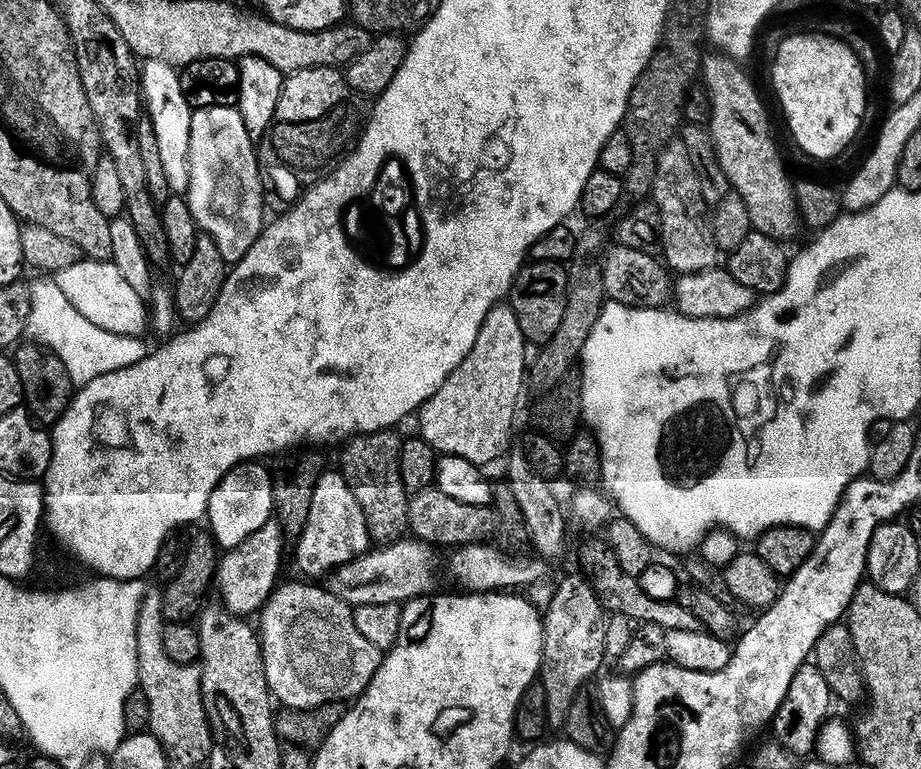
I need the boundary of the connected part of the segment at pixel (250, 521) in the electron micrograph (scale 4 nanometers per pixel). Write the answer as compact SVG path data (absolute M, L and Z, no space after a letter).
M260 462L240 464L214 490L214 494L208 503L206 521L212 529L210 535L221 549L231 550L242 546L262 526L273 523L276 503L272 493L273 473L264 469Z

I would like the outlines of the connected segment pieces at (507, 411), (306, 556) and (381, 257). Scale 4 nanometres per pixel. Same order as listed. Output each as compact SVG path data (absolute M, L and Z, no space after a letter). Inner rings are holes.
M507 303L497 304L486 318L478 334L478 342L474 342L474 350L470 350L470 354L450 374L448 381L420 409L419 435L425 442L444 456L457 456L477 466L494 463L503 454L512 436L512 423L516 420L516 407L520 404L524 384L526 388L527 347L529 345L522 334L522 326L518 326L514 310Z
M325 471L317 479L316 489L312 492L310 518L297 544L300 545L296 548L296 564L308 578L328 578L369 551L370 537L364 511L356 501L355 491L339 471Z
M387 152L378 165L380 172L376 175L376 181L358 188L346 216L348 241L352 244L356 260L360 260L368 272L376 272L376 276L388 276L388 280L396 280L396 276L404 276L404 272L412 272L412 268L424 260L424 252L428 252L428 224L424 221L424 211L420 208L416 175L412 173L408 162L407 158L396 152ZM384 164L404 166L402 172L392 172L392 176L398 176L396 186L388 182L392 176L386 176ZM406 174L408 180L400 180L406 178Z

